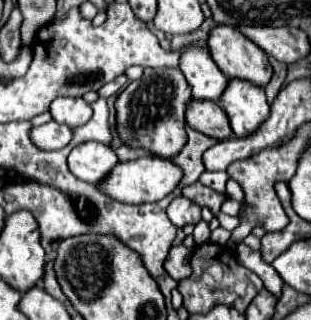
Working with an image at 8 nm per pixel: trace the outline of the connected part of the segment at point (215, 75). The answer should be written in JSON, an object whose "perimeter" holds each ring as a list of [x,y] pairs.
{"perimeter":[[[191,48],[183,50],[179,70],[187,78],[195,100],[213,100],[219,102],[225,92],[229,78],[217,68],[207,50]]]}

